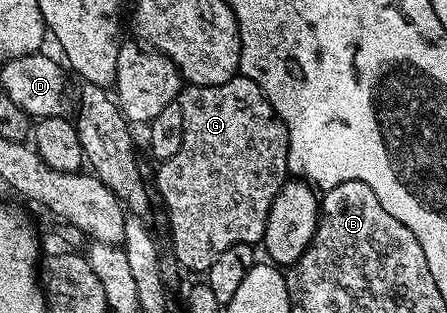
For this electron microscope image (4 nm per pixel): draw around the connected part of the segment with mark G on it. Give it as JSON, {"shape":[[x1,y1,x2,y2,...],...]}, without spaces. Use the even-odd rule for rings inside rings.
{"shape":[[240,75,232,77,227,83,218,85,190,85,186,84,179,94,179,104,183,111,183,144,179,146,179,151,171,155,171,159,160,162,157,173,157,189,161,192,161,201,169,208,169,233,173,236,173,246,171,252,177,258,177,264,182,270,190,269,193,273,204,274,215,263,215,259,227,247,232,245,256,246,265,240,265,228,267,227,267,215,271,211,271,203,275,195,285,185,290,176,287,167,287,155,289,154,289,132,285,129,285,124,279,119,279,115,273,109,266,97,265,92,259,88,251,79]]}

